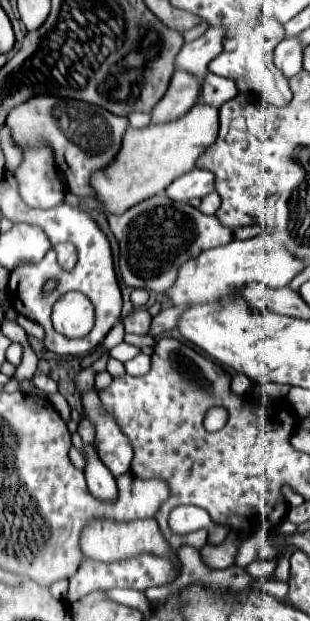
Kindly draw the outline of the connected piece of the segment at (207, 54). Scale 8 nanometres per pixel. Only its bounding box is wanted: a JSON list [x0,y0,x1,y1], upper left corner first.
[176,27,225,79]

